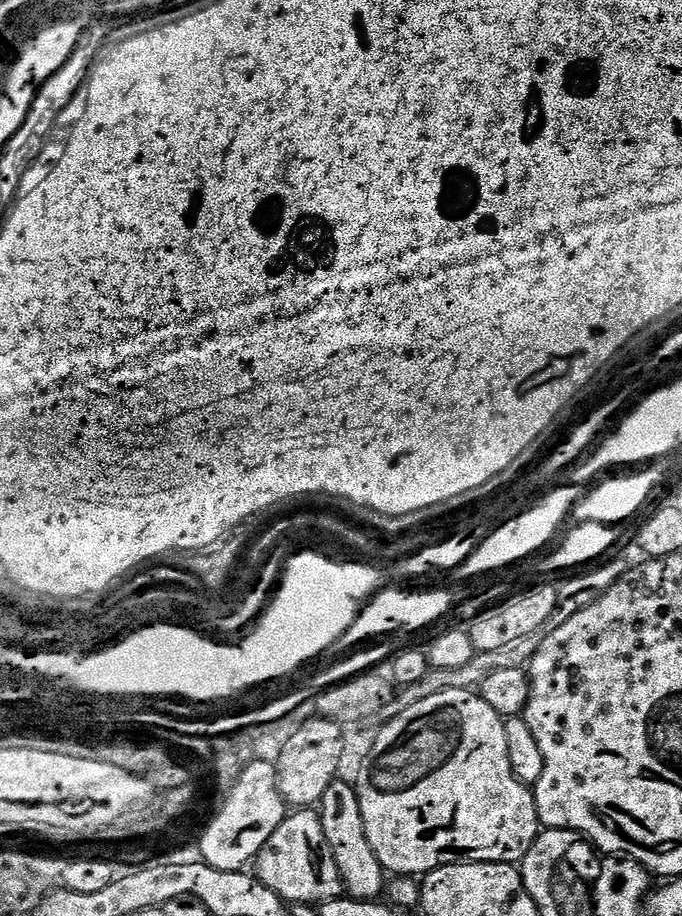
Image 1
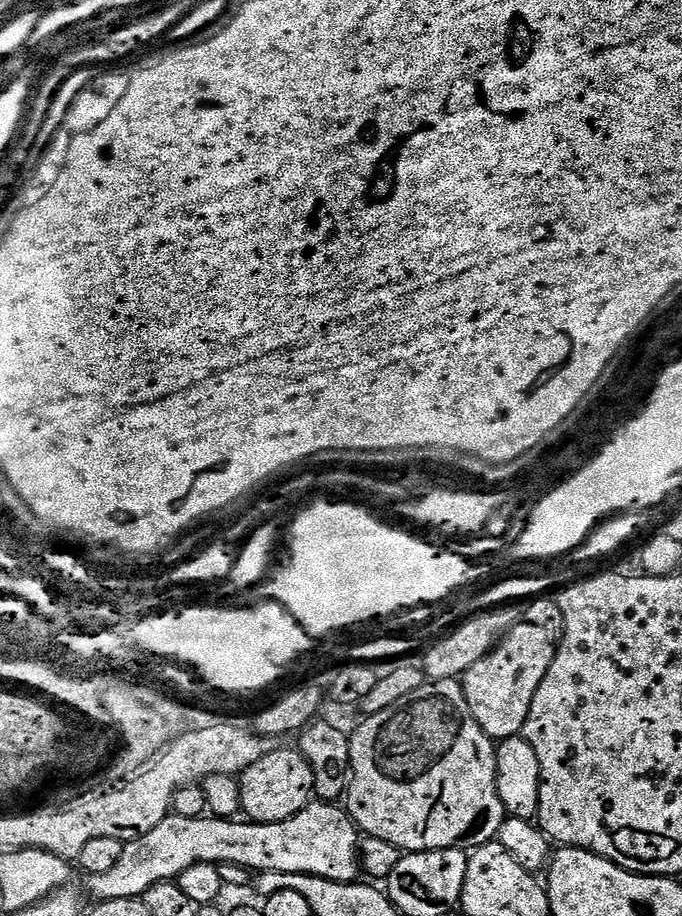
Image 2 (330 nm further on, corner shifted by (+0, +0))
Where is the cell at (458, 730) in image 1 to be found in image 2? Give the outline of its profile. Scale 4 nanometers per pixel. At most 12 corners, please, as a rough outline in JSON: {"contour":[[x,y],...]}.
{"contour":[[459,679],[350,736],[346,811],[405,853],[499,837]]}

